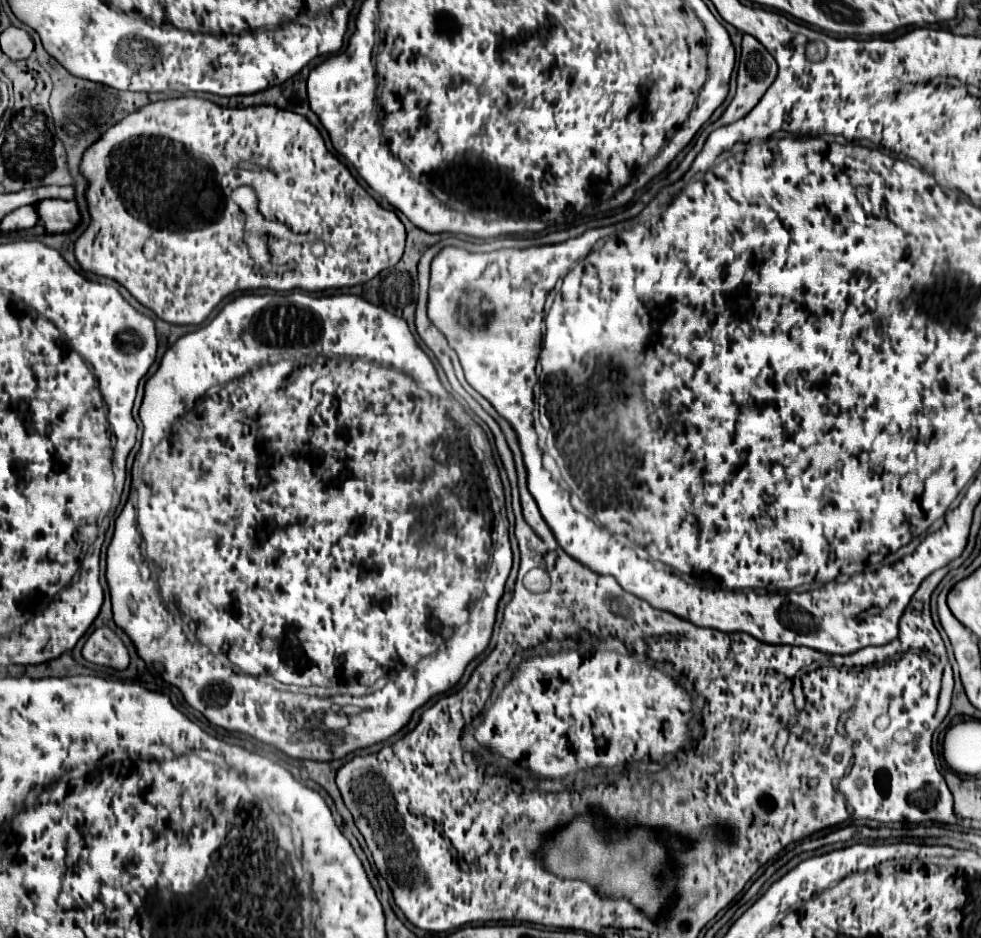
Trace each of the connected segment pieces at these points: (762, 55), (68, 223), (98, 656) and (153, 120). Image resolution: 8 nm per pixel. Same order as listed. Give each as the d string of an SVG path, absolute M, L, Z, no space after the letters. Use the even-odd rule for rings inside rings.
M744 35L742 55L738 63L738 77L736 77L738 83L736 95L728 105L728 109L724 111L724 115L716 123L712 123L712 127L730 125L742 119L748 111L752 111L752 107L758 105L766 89L774 83L776 73L778 73L778 65L774 57L766 51L766 47L758 39Z
M44 199L34 205L46 233L66 233L80 221L80 213L74 201L62 199Z
M108 627L96 629L82 647L82 657L94 665L104 665L116 671L124 671L130 663L128 651L120 637Z
M178 97L178 99L148 103L146 107L140 107L138 111L126 115L126 119L120 119L118 123L114 123L114 127L110 127L106 131L106 135L102 135L102 139L98 139L98 143L92 143L86 149L86 155L82 155L82 163L80 163L80 173L88 181L88 187L86 187L84 195L86 195L86 201L88 201L90 225L74 243L76 261L80 263L80 267L86 273L94 273L94 275L118 281L122 287L126 287L132 293L132 297L140 305L152 309L162 321L172 323L172 325L200 325L224 297L228 297L228 295L232 295L236 291L252 291L252 289L260 289L260 287L270 287L270 289L276 289L276 291L278 289L280 291L282 289L284 291L290 291L290 289L322 291L322 289L332 289L332 287L354 287L354 285L360 285L360 283L366 283L366 281L374 279L380 271L384 271L388 267L394 267L402 259L402 253L404 253L406 231L404 231L402 221L396 217L396 213L380 207L374 201L374 197L370 197L368 191L364 191L356 183L356 179L350 175L350 171L326 149L320 131L304 115L298 115L294 111L284 111L284 109L274 107L274 105L228 109L228 107L216 105L216 103L212 103L208 99L200 99L200 97ZM238 185L252 185L256 189L258 207L266 217L284 221L296 233L314 233L316 239L322 241L324 247L326 247L324 255L314 257L310 253L310 243L290 245L288 241L268 239L268 249L270 249L270 255L272 255L272 263L276 263L276 265L294 265L294 267L290 271L286 271L284 275L260 273L260 269L256 269L256 265L254 265L254 261L250 257L248 245L244 243L244 213L240 213L240 209L236 205L232 205L230 193ZM148 237L154 237L156 243L158 243L158 253L156 253L154 259L146 259L144 253L142 253L142 247L144 247Z

